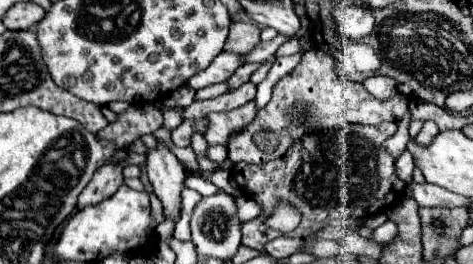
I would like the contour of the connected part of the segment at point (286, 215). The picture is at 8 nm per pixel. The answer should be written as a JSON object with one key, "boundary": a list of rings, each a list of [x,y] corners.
{"boundary":[[[276,200],[272,214],[264,220],[264,224],[266,224],[268,228],[278,230],[278,232],[284,232],[284,234],[290,232],[290,230],[294,230],[294,228],[300,224],[302,214],[300,214],[300,210],[292,210],[292,208],[294,208],[294,206],[290,206],[290,202],[280,202],[280,200]]]}

